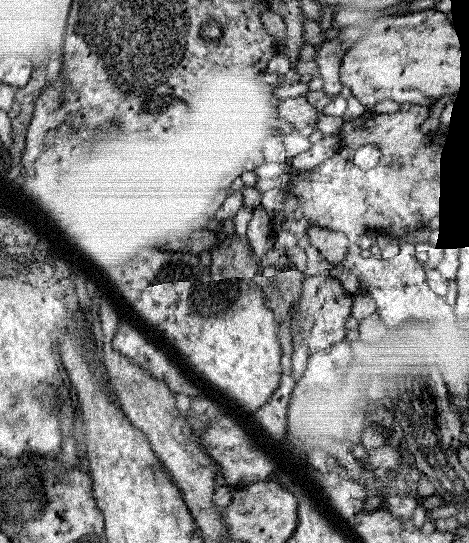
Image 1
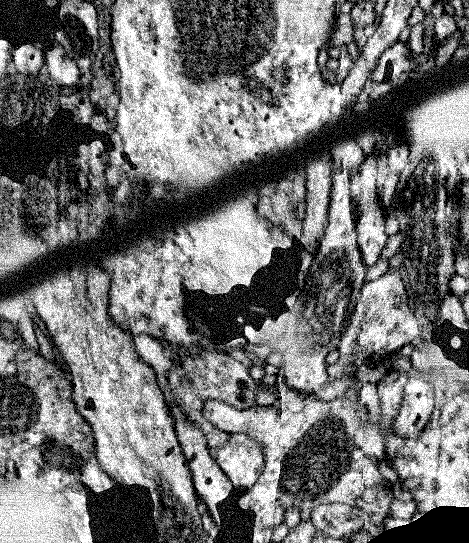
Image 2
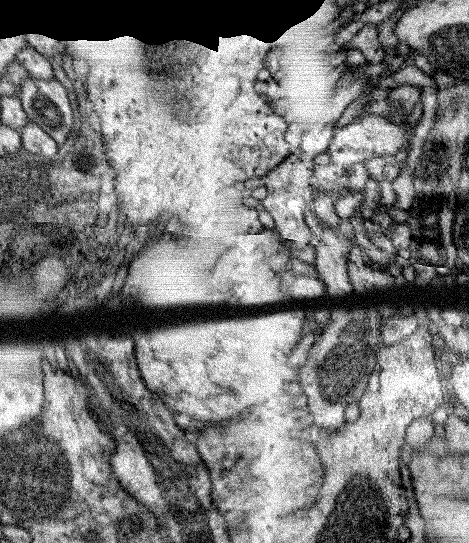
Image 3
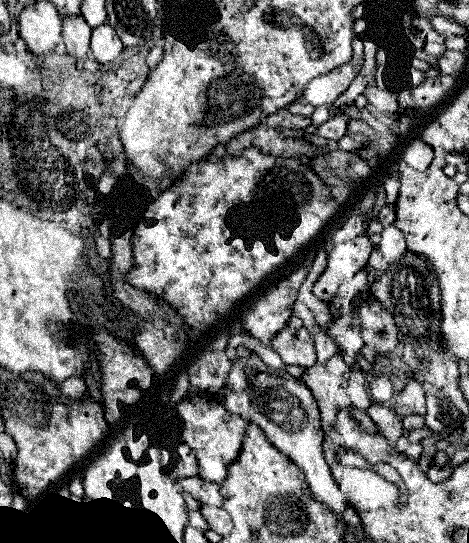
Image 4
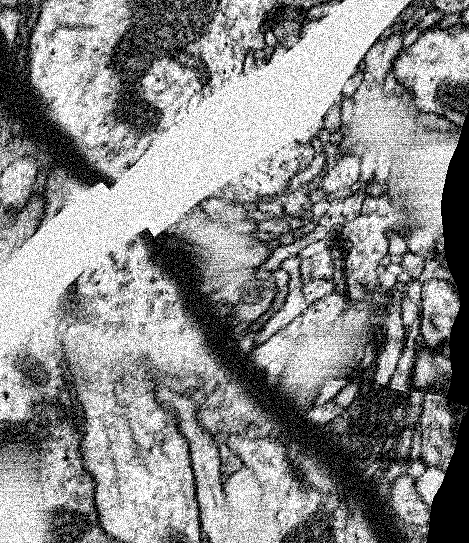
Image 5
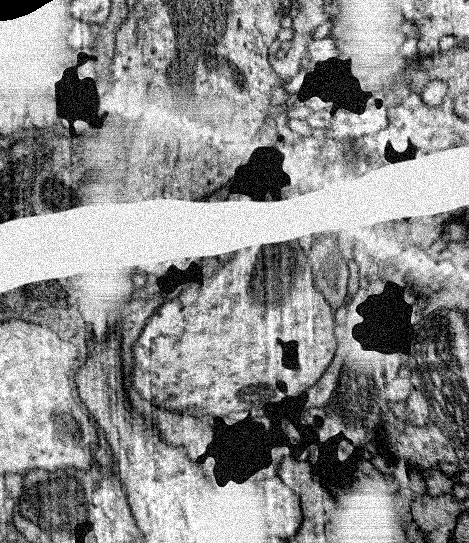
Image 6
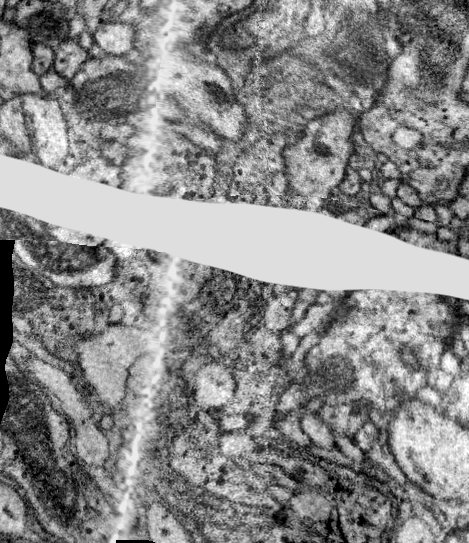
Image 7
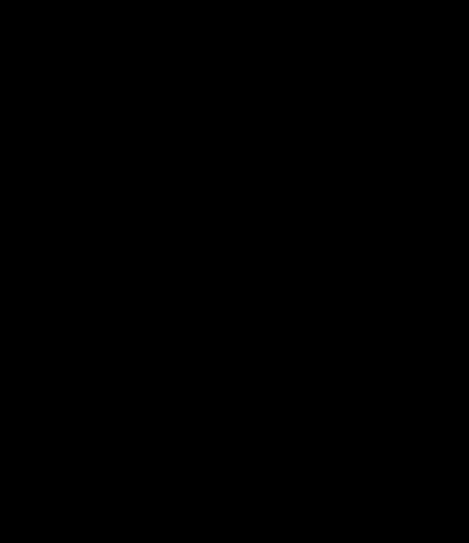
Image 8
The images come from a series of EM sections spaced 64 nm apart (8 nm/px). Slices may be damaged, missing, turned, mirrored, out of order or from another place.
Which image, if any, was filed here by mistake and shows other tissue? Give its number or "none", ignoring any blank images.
7

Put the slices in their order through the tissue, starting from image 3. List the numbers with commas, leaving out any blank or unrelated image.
3, 2, 5, 6, 1, 4

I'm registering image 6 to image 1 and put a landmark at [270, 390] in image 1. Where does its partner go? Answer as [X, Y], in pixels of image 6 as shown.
[328, 364]

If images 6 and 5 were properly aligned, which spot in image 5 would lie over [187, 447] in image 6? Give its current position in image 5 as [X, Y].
[170, 413]

